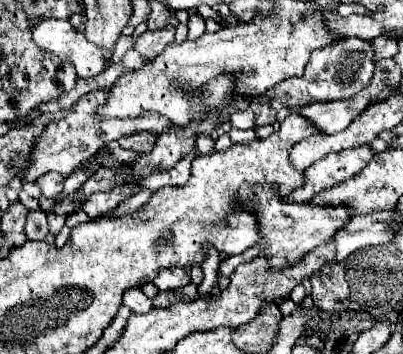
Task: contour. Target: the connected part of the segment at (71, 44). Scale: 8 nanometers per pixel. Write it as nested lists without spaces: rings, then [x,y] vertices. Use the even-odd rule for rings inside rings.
[[[45,18],[33,24],[29,20],[35,44],[49,56],[67,60],[73,64],[79,78],[93,78],[103,70],[103,52],[95,48],[85,35],[78,32],[69,22],[59,18]]]

